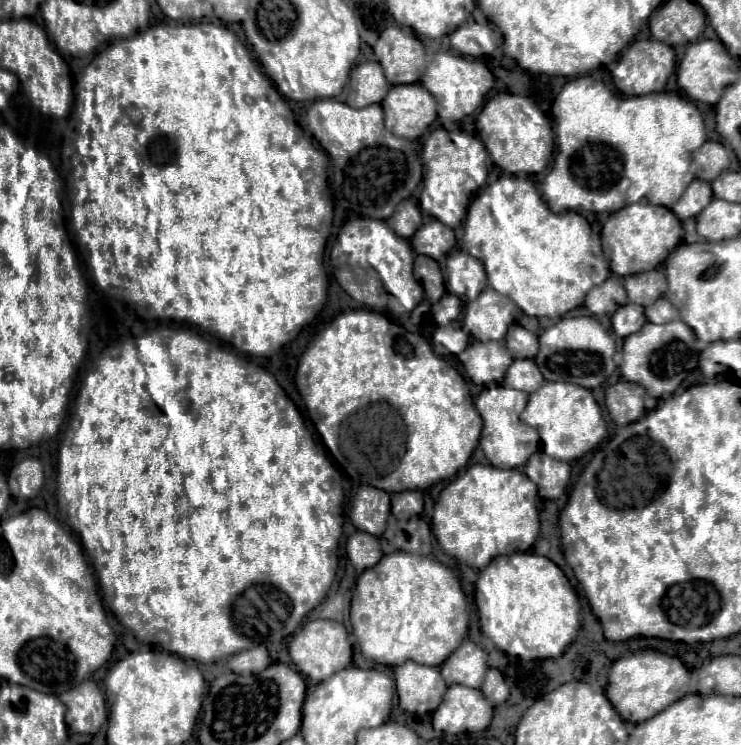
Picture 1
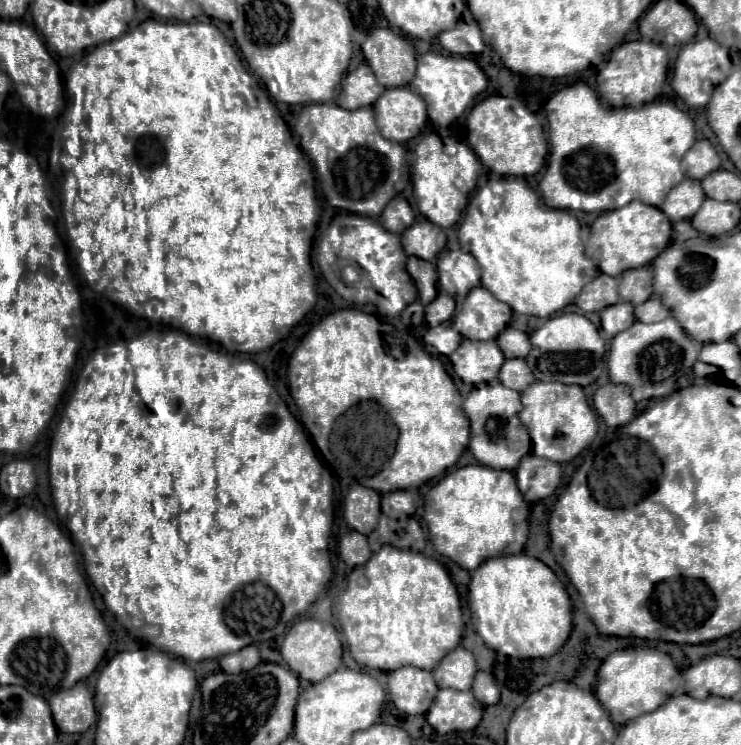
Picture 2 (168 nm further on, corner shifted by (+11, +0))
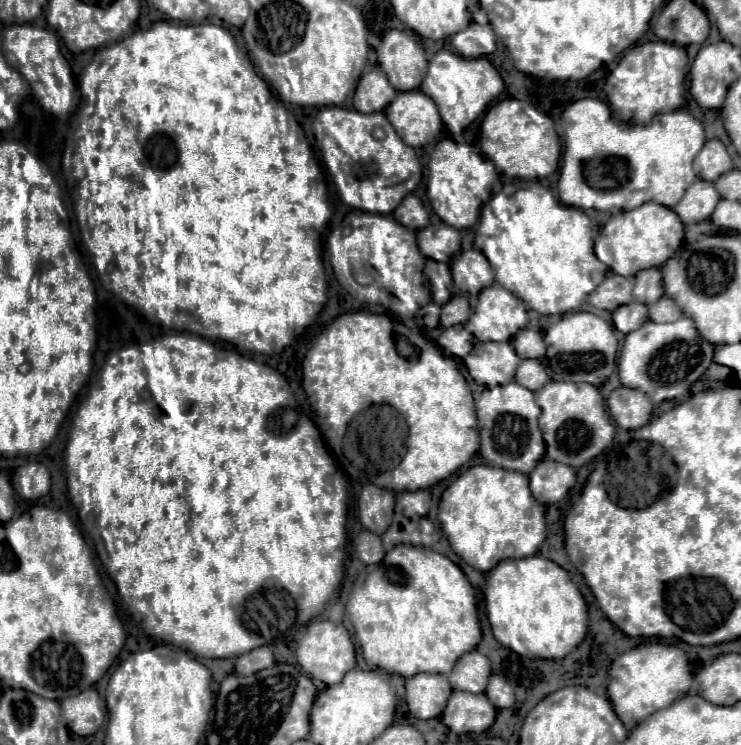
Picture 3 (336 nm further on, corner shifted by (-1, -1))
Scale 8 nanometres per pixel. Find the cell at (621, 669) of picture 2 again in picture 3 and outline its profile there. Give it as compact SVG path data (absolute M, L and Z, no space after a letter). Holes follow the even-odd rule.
M642 644L620 654L610 664L608 676L610 702L626 728L634 728L656 710L668 708L674 700L682 698L688 692L692 680L690 664L684 650L668 644Z

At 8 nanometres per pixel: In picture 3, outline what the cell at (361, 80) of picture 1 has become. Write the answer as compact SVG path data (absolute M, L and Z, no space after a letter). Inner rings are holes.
M372 68L364 74L354 92L354 108L358 112L382 112L396 98L396 90L390 86L386 74L380 68Z

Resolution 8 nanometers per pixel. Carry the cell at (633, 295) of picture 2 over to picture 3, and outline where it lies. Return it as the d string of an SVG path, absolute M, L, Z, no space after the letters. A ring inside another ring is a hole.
M648 268L634 276L634 300L640 304L654 304L664 296L662 288L662 274L658 268Z

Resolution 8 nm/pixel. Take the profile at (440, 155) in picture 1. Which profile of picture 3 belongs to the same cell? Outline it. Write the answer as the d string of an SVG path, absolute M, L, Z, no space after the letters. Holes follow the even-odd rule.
M444 138L436 144L430 156L430 180L427 182L427 196L430 198L432 210L452 228L464 230L472 228L479 219L480 206L491 196L492 182L496 178L497 169L489 160L469 144L456 143L452 138Z

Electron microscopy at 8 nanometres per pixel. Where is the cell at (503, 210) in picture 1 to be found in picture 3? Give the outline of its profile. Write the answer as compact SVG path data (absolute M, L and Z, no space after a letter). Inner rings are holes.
M518 182L518 188L514 192L508 194L502 190L500 194L492 196L488 204L484 204L474 244L492 264L496 282L500 286L522 298L538 314L564 314L580 308L586 302L588 294L598 286L598 264L600 280L604 280L609 271L609 267L600 258L612 257L610 246L604 240L604 226L614 215L601 223L602 212L592 210L592 217L595 213L597 223L594 218L590 219L586 211L564 206L548 188L540 186L538 182Z

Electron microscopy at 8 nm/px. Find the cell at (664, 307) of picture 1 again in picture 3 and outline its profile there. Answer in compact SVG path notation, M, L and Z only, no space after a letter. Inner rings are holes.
M662 296L656 304L652 304L648 308L648 318L652 322L674 322L678 318L682 318L680 308L676 306L676 302L668 296Z

